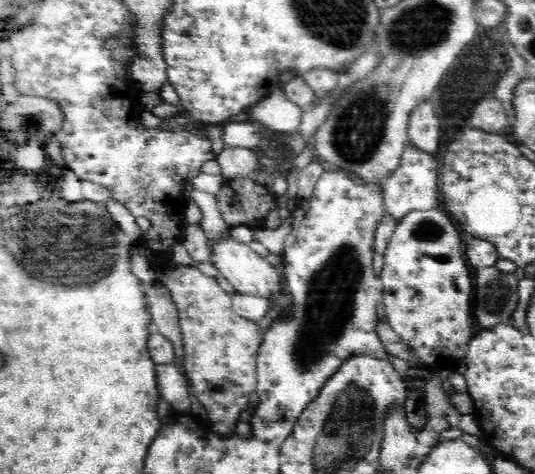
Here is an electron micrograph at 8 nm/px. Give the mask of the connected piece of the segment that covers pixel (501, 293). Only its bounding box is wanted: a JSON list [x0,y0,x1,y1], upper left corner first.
[473,268,519,329]

